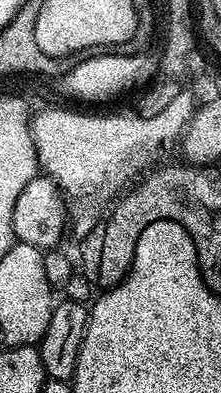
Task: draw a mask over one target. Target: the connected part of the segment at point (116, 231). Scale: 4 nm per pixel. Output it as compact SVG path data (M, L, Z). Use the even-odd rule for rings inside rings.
M175 163L154 171L152 170L147 175L150 176L139 185L134 184L124 192L112 206L113 211L110 215L108 212L104 220L104 245L97 281L105 289L113 288L125 280L134 259L136 244L143 231L153 222L172 221L177 215L177 209L173 209L173 201L169 201L169 193L177 189L177 177L181 177L181 173L189 173L189 164Z

